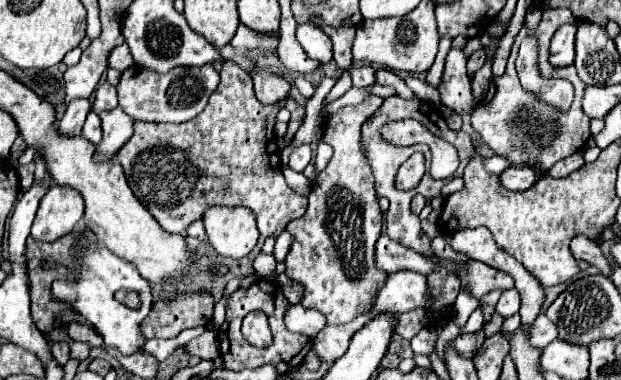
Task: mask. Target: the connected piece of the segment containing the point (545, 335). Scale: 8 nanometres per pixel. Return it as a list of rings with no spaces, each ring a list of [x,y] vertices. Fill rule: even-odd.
[[[542,313],[542,315],[538,315],[538,319],[536,319],[536,323],[532,325],[532,329],[530,329],[530,339],[532,339],[532,345],[536,345],[536,347],[546,347],[550,341],[554,341],[558,337],[558,329],[556,329],[556,325]]]

